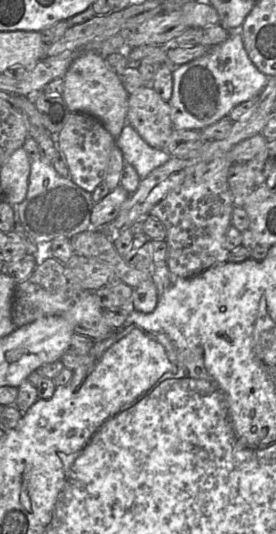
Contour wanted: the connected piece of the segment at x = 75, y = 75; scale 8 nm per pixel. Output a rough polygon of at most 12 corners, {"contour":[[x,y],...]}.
{"contour":[[105,57],[71,63],[62,97],[97,118],[116,139],[129,94]]}

